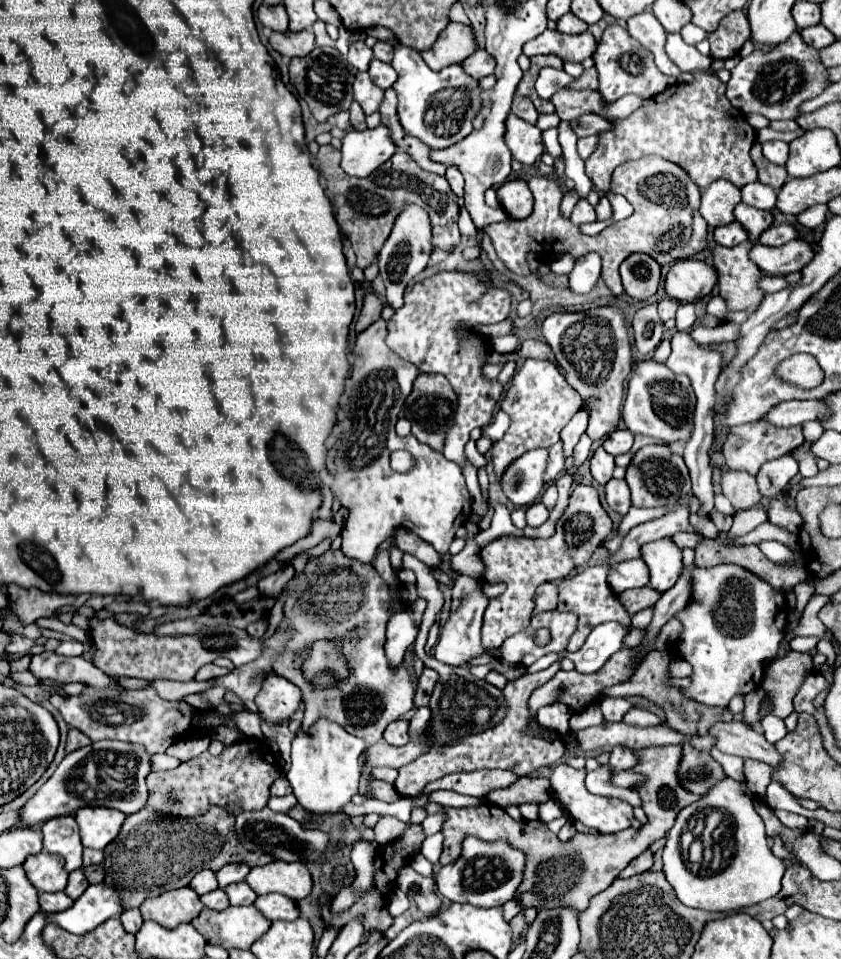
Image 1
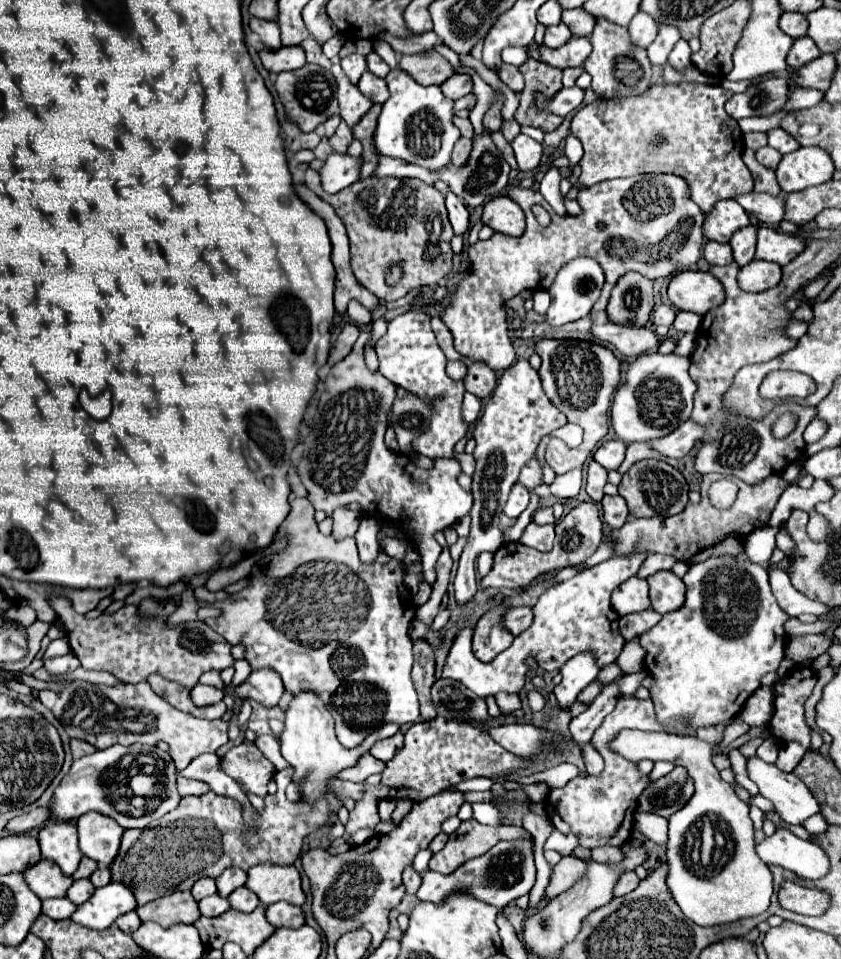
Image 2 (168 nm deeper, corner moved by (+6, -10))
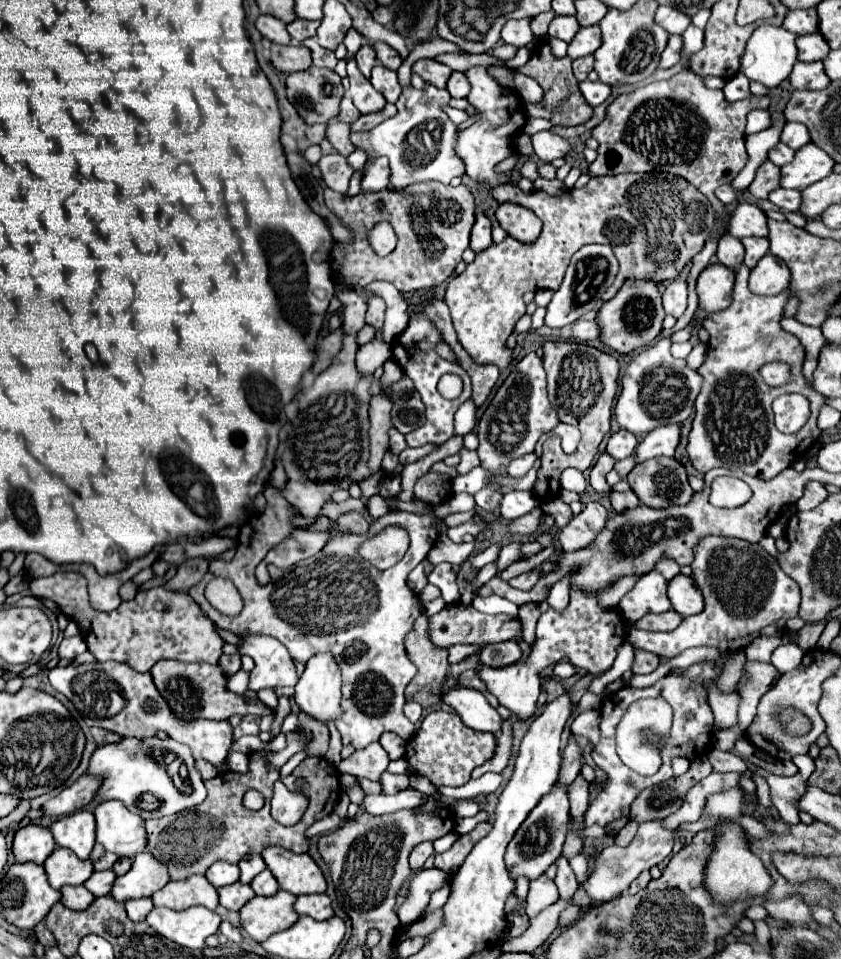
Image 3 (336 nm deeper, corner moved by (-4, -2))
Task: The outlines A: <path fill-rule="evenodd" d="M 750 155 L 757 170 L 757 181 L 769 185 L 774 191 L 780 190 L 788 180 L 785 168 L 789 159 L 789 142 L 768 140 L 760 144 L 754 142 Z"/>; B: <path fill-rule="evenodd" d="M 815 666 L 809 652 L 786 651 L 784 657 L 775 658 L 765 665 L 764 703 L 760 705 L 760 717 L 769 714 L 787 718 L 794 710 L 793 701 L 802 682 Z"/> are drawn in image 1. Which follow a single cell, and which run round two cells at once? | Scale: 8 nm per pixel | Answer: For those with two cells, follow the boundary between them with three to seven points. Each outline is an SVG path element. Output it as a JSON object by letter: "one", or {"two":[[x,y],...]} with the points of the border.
{"A":{"two":[[761,144],[762,153],[771,162],[784,166]]},"B":"one"}

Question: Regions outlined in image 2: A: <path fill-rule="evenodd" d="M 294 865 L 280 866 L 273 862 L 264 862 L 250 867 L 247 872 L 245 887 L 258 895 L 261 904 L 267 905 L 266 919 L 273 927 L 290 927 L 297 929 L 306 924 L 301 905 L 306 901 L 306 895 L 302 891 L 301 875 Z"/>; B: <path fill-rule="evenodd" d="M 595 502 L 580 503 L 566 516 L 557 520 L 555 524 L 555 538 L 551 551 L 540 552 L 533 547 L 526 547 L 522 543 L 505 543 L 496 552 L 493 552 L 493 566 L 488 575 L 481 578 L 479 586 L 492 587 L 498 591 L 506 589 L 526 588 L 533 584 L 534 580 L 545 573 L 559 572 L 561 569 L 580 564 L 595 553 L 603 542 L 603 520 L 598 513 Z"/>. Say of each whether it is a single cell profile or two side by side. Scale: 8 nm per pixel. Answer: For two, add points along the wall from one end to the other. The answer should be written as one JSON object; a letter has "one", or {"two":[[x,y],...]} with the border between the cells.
{"A":{"two":[[267,906],[280,900],[292,902],[300,906]]},"B":"one"}

